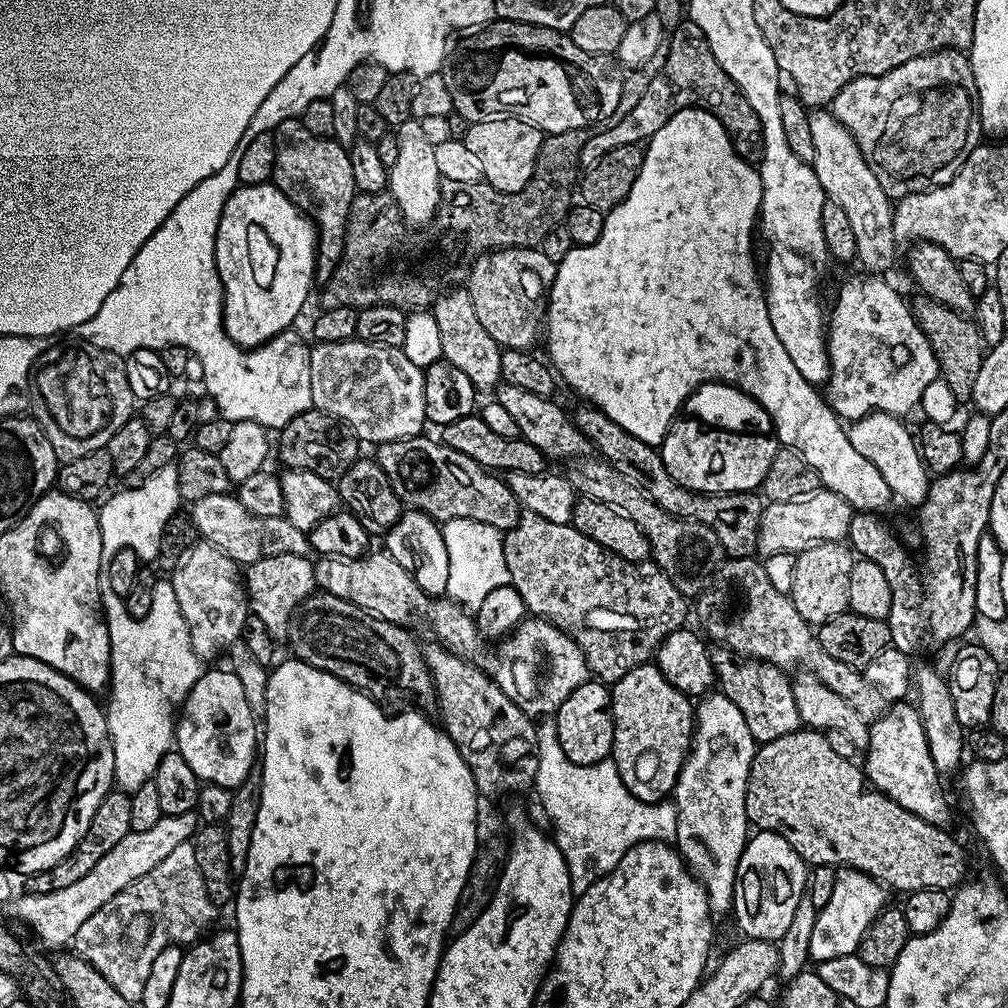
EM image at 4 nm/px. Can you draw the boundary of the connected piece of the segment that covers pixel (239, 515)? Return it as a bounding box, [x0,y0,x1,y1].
[190,492,310,566]

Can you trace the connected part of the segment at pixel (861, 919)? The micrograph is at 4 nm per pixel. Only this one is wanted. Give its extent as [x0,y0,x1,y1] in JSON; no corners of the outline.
[809,868,889,962]

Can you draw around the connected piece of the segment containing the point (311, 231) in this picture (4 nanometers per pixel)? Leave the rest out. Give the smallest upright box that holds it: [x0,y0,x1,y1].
[216,182,316,348]

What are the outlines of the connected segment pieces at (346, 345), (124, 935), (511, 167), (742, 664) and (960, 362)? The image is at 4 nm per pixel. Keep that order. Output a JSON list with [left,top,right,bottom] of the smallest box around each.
[[310,338,426,446],[74,842,217,1002],[462,118,542,192],[711,646,802,745],[914,298,986,401]]

